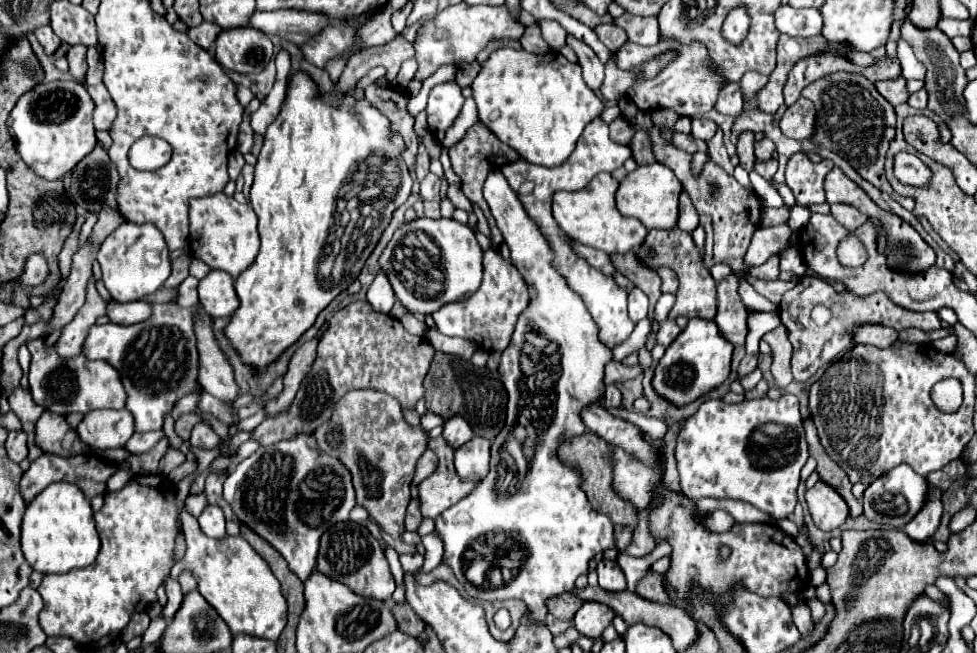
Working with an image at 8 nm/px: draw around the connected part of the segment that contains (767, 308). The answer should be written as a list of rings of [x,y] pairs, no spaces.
[[[747,280],[741,282],[739,292],[741,292],[741,300],[745,302],[747,308],[755,308],[755,310],[759,310],[759,312],[775,312],[775,310],[777,310],[777,306],[773,306],[767,298],[763,298],[761,294],[757,294],[757,292],[751,288],[751,284],[747,284]]]

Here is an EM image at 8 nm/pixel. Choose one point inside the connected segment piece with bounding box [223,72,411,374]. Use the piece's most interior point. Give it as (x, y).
(315, 239)

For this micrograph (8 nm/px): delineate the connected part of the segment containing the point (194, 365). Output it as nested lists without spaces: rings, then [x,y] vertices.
[[[153,304],[153,318],[131,324],[95,324],[83,344],[83,354],[89,360],[105,360],[121,372],[121,382],[127,390],[127,410],[135,418],[135,432],[161,430],[163,414],[185,394],[197,388],[199,356],[193,334],[195,308],[179,308],[171,304]]]

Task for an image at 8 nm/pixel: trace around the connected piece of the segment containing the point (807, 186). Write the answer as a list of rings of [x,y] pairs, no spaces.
[[[795,154],[787,162],[787,186],[795,194],[797,204],[809,202],[809,204],[821,204],[825,202],[823,192],[823,180],[831,172],[835,164],[831,160],[821,160],[819,164],[813,164],[805,154]]]

